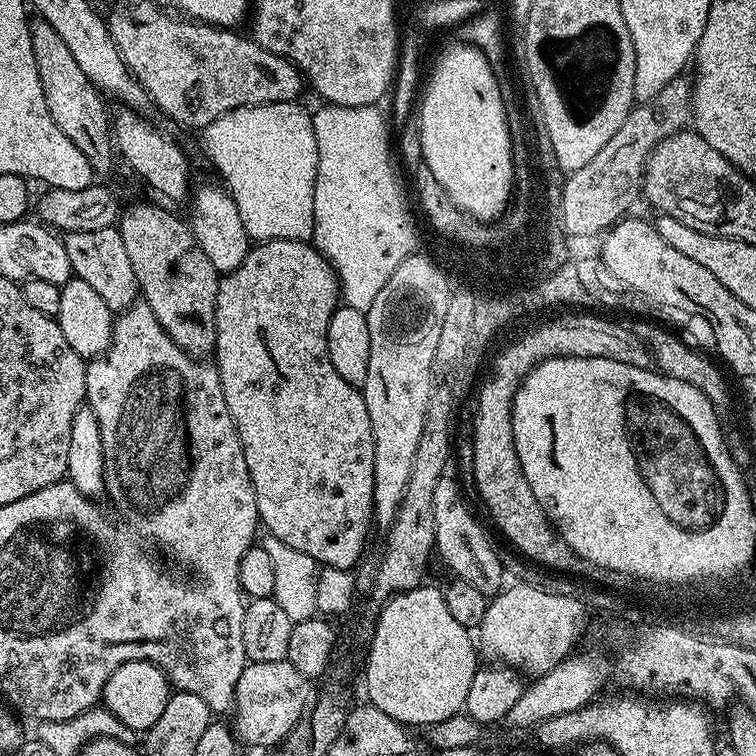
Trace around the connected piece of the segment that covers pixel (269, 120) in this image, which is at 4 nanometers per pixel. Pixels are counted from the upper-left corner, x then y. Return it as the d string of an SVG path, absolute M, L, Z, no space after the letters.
M289 102L287 104L259 104L256 108L235 108L226 114L222 114L214 122L210 122L203 129L204 148L216 167L216 172L221 176L223 187L232 196L237 204L238 213L242 218L242 225L246 228L246 234L252 242L263 242L265 240L303 240L311 241L312 227L314 226L314 182L318 170L318 142L314 138L314 126L312 125L312 112L304 109L300 102Z

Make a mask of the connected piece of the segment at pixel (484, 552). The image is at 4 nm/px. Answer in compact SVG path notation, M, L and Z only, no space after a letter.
M444 475L434 486L434 538L436 539L435 555L452 571L451 575L458 580L470 582L477 590L482 590L486 597L493 597L505 587L504 564L496 553L490 537L484 533L482 525L476 521L474 513L468 509L460 488L451 480L451 475Z

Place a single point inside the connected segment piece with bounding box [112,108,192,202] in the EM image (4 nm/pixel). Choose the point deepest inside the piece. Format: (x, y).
(161, 163)

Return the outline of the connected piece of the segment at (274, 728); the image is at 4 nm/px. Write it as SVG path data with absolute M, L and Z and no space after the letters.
M287 659L278 662L249 662L242 670L242 678L238 678L236 702L230 716L237 741L241 745L249 744L252 748L283 745L297 724L305 719L310 704L308 686L310 680Z

